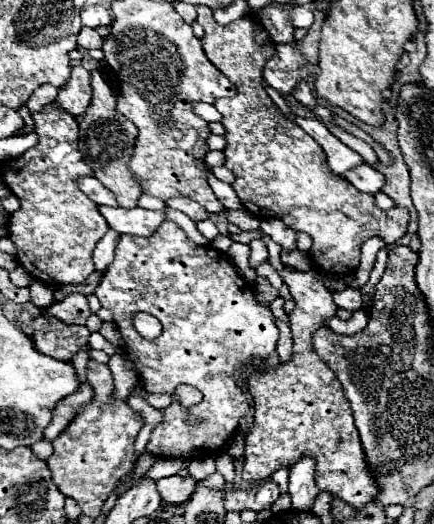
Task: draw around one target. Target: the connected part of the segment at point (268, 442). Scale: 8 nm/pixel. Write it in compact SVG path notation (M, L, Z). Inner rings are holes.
M265 234L261 240L269 248L269 262L277 268L283 282L295 300L295 310L289 314L289 326L293 336L293 356L289 362L281 362L275 370L259 366L245 366L239 376L245 390L253 398L255 418L245 438L245 466L241 472L243 482L263 482L279 468L291 468L299 458L311 456L315 460L315 482L321 492L363 508L377 496L377 484L369 476L365 454L361 452L359 432L353 424L349 402L345 400L341 382L333 376L333 370L317 356L313 348L313 332L337 316L337 306L331 292L323 286L323 276L315 270L293 272L279 260L279 246Z

